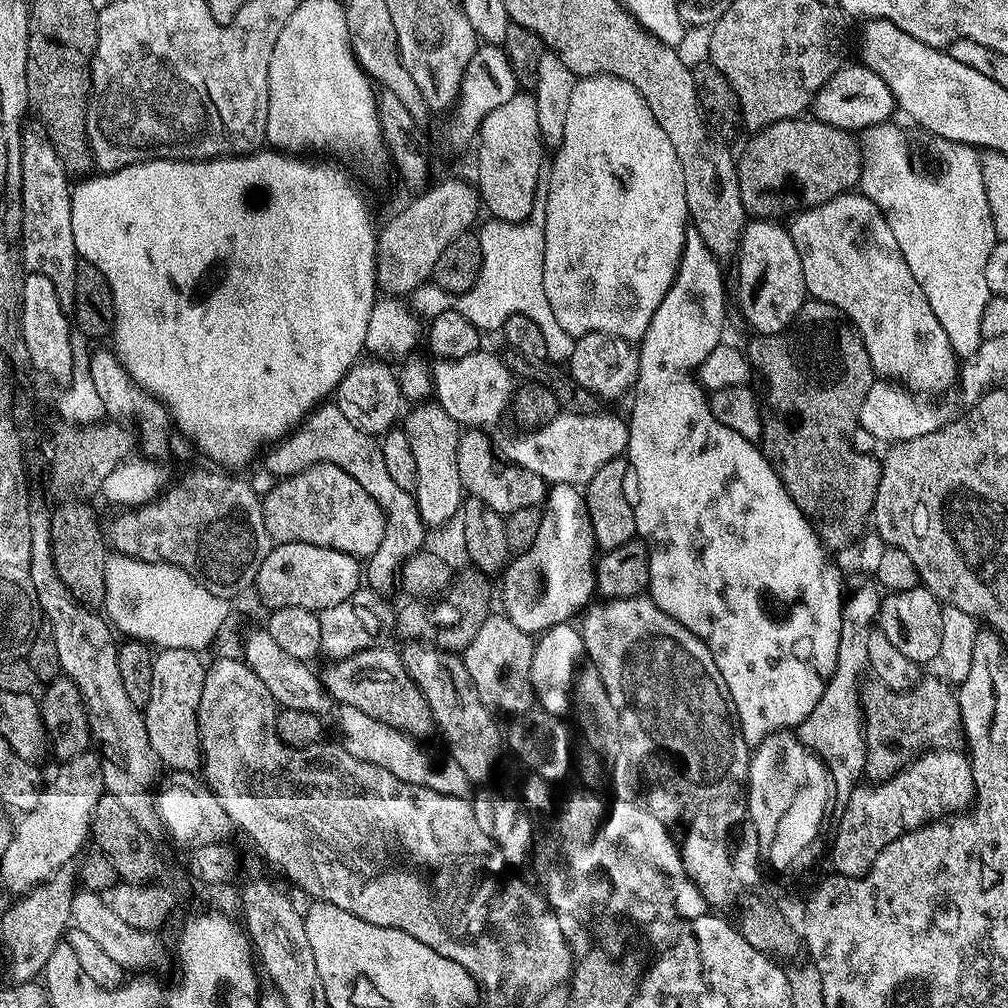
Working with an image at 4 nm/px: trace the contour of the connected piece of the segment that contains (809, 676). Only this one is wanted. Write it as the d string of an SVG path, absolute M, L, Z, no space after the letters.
M690 230L684 239L684 249L680 265L676 271L674 282L662 298L662 306L654 310L654 318L650 318L650 326L644 339L639 341L638 374L634 385L636 397L632 400L632 413L627 413L628 421L628 451L626 459L630 469L631 479L636 484L634 492L634 507L636 509L636 536L643 540L648 548L648 587L647 595L651 596L658 610L666 610L670 618L674 618L686 630L690 630L710 650L718 670L722 670L722 678L726 678L726 690L730 690L730 698L736 707L736 717L740 723L740 732L750 746L761 744L771 732L795 729L802 723L806 714L818 706L818 698L822 698L822 690L834 674L834 666L838 662L838 638L842 634L842 606L846 595L846 584L840 580L840 572L832 565L829 549L817 535L816 529L804 511L790 498L786 486L778 478L772 468L772 463L764 457L763 451L753 441L742 438L730 426L722 426L718 418L714 418L710 396L701 386L694 373L700 364L725 339L724 315L728 312L728 304L724 301L724 272L721 261L710 250L702 238L702 234Z

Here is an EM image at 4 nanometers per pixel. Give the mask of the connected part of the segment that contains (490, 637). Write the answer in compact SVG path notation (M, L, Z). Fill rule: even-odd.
M489 614L482 626L478 626L478 634L474 634L470 646L464 648L462 659L466 674L470 674L480 701L493 713L523 714L533 707L534 693L528 677L533 647L533 637L518 630L518 626L514 626L507 616Z

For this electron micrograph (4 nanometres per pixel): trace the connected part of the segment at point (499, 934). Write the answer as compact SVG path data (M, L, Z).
M224 656L213 664L207 665L202 686L202 698L196 707L198 730L200 731L200 750L202 753L202 776L213 794L222 802L222 810L226 810L229 821L236 824L256 843L256 848L276 868L284 871L284 876L292 884L297 884L313 901L321 900L338 906L338 910L346 910L346 914L354 914L362 918L362 922L370 922L374 926L397 928L410 938L425 944L442 956L453 960L465 968L476 979L477 985L485 993L501 992L504 996L512 996L521 988L533 998L546 997L548 993L559 989L560 983L567 981L574 971L574 957L571 946L562 934L557 913L548 906L548 901L535 887L531 888L524 880L519 880L517 873L509 869L502 858L498 846L474 822L474 810L471 803L463 796L438 794L438 790L430 790L426 786L418 786L410 782L402 782L390 774L390 770L382 770L382 766L374 766L370 762L362 762L354 758L339 743L324 744L317 742L305 748L295 748L282 742L276 733L276 699L266 690L262 678L250 670L243 659Z

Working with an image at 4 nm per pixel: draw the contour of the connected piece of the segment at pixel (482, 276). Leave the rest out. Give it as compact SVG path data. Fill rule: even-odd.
M542 170L538 174L538 190L532 212L520 224L511 224L505 220L488 218L478 228L480 245L482 246L482 270L478 274L478 282L465 292L455 293L448 304L455 304L456 311L466 314L470 322L479 328L481 333L488 334L503 329L506 318L510 314L526 314L526 318L534 318L534 323L546 337L546 357L553 364L563 365L574 354L575 339L558 326L558 318L554 318L554 310L550 310L550 301L546 299L546 286L542 286L544 273L544 247L546 246L546 198L550 190L548 172Z

